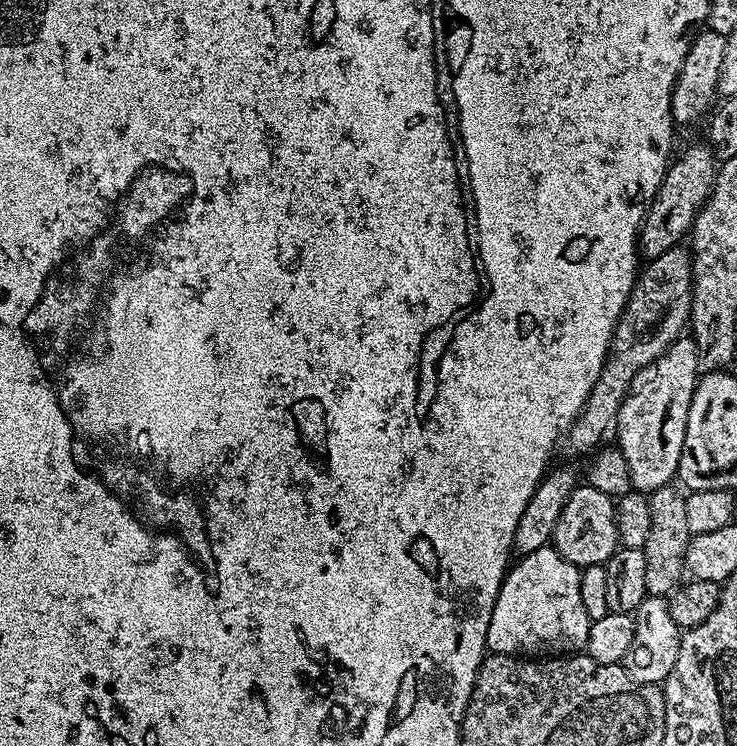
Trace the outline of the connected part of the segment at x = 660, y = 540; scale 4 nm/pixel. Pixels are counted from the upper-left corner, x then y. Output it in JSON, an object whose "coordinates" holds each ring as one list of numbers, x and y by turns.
{"coordinates":[[669,486,654,490,648,496,648,505,650,506,650,538,646,538,643,546,646,554,646,590,649,596,667,597,681,587,685,579,684,555,688,549,688,541,692,539,694,533,686,523,686,496,679,487]]}

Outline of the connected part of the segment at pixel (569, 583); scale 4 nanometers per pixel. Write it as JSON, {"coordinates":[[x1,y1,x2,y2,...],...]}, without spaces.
{"coordinates":[[549,546,520,556,509,567,498,590,490,626,486,634,487,651,497,656,559,658,576,654,587,645,592,621,582,606,581,569]]}

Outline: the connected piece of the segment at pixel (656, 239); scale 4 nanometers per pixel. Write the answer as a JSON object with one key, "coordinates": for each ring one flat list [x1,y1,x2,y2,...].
{"coordinates":[[700,142,679,156,680,153,671,161,662,186,656,191,656,197,649,204,644,221,640,224,638,252,645,261,658,258,658,254,666,254,666,250,677,247,683,241,680,239,683,236,685,239,691,233,692,223,710,198,716,181,718,161,707,143]]}

